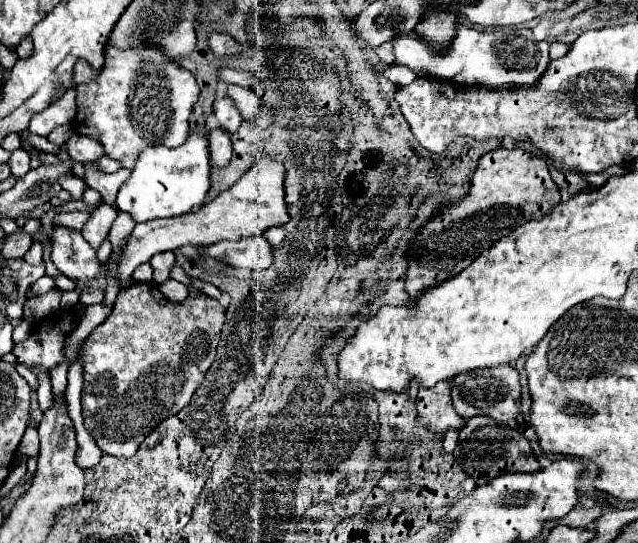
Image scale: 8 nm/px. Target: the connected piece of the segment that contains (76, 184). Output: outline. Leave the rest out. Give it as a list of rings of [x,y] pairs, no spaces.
[[[66,175],[66,177],[60,179],[60,183],[62,183],[62,187],[70,193],[72,199],[76,199],[76,201],[82,199],[82,193],[84,193],[84,189],[86,189],[86,183],[84,183],[82,179],[78,179],[76,175]]]

